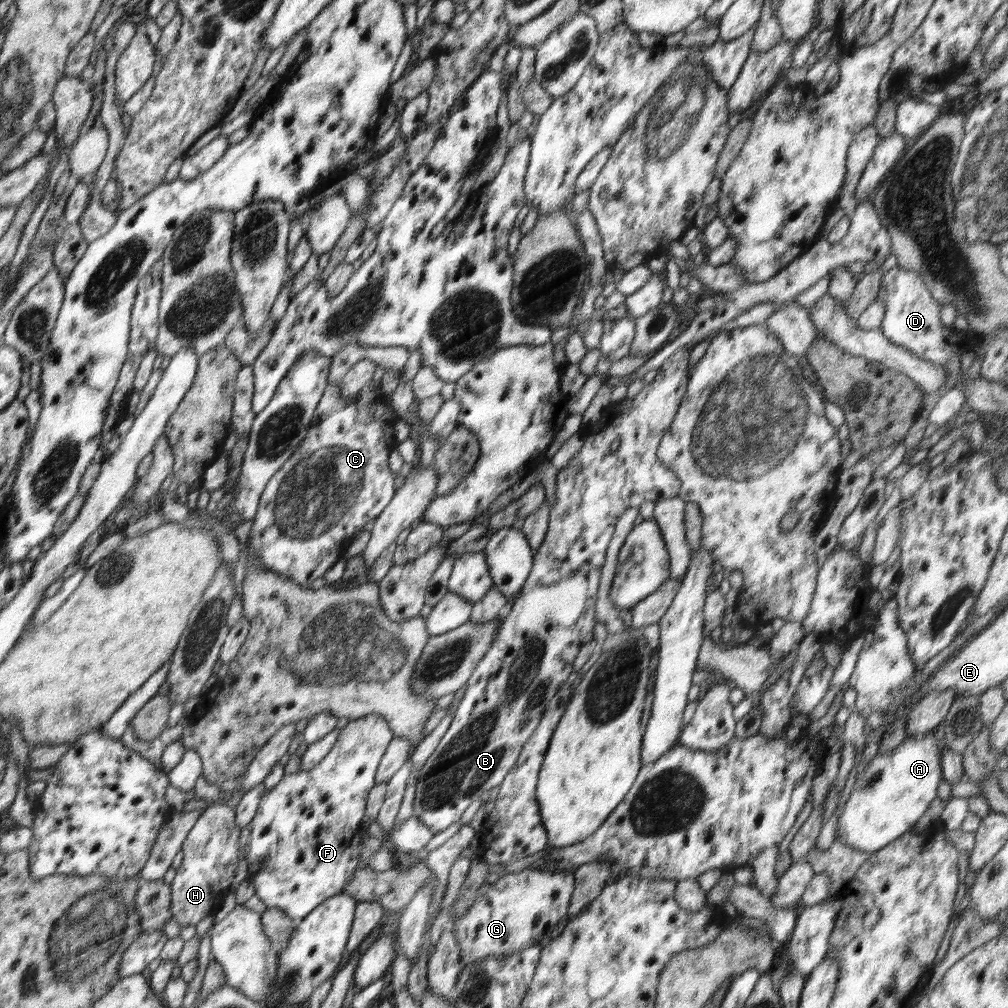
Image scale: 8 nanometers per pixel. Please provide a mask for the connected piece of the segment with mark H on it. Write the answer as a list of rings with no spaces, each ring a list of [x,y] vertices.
[[[226,803],[206,807],[196,825],[183,842],[184,857],[170,888],[173,919],[183,926],[196,926],[202,918],[213,914],[224,903],[236,867],[241,830],[235,822],[235,810]]]

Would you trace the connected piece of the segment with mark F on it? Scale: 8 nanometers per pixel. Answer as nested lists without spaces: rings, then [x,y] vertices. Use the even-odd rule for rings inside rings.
[[[369,714],[356,720],[350,721],[345,727],[339,730],[338,738],[334,743],[334,748],[326,753],[326,757],[317,765],[306,772],[298,771],[297,773],[282,776],[282,780],[274,786],[274,789],[266,790],[264,797],[260,801],[256,810],[256,815],[252,819],[252,831],[249,838],[248,852],[248,877],[252,880],[254,888],[256,888],[256,896],[267,907],[274,908],[275,906],[281,908],[297,925],[307,914],[310,914],[318,904],[324,903],[326,900],[336,896],[336,894],[344,893],[346,888],[346,881],[353,877],[352,873],[356,869],[360,869],[358,865],[358,849],[359,842],[362,840],[362,831],[364,831],[362,818],[365,813],[367,798],[371,789],[376,785],[375,775],[380,765],[381,759],[385,751],[388,749],[390,741],[394,738],[392,730],[388,726],[386,719],[377,714]]]

